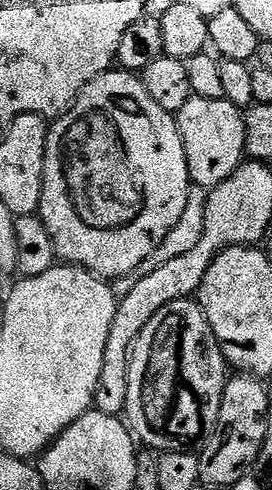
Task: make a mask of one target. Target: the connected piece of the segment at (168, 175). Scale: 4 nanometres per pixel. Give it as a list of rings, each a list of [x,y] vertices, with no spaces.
[[[112,69],[94,79],[78,95],[71,108],[50,124],[45,149],[45,181],[37,214],[45,225],[45,229],[49,229],[49,237],[53,237],[55,254],[64,264],[83,267],[86,271],[92,271],[100,279],[114,281],[120,279],[125,273],[133,273],[133,269],[137,269],[137,265],[141,265],[141,261],[145,261],[145,257],[149,257],[153,249],[161,245],[161,241],[165,241],[169,229],[173,229],[181,213],[185,213],[185,205],[189,201],[192,186],[189,165],[185,161],[185,145],[181,145],[178,118],[172,112],[161,109],[161,105],[157,105],[157,101],[149,97],[149,89],[145,89],[143,80],[138,74],[122,69]]]

